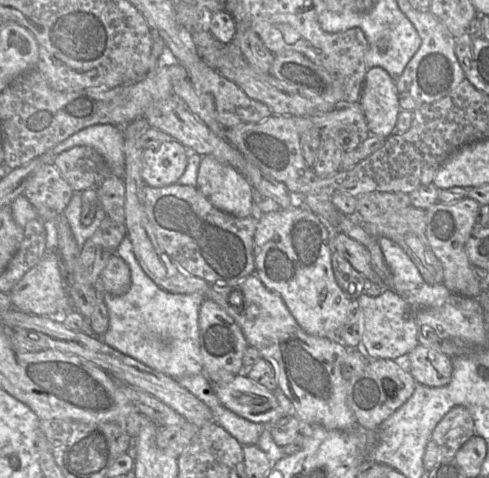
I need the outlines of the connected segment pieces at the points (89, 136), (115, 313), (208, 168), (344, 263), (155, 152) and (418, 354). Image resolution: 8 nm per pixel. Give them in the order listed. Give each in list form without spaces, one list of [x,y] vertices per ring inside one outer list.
[[[96,124],[86,127],[37,158],[58,155],[74,146],[88,146],[102,155],[108,165],[111,176],[123,178],[125,151],[122,128],[111,124]]]
[[[126,236],[115,255],[122,258],[130,269],[131,286],[127,293],[115,296],[103,292],[108,309],[109,327],[101,337],[111,348],[129,356],[162,374],[169,375],[211,410],[213,422],[225,429],[242,445],[257,445],[261,434],[272,424],[245,420],[225,408],[217,398],[212,383],[204,374],[199,343],[199,309],[206,295],[172,294],[159,288],[142,270]]]
[[[212,156],[202,157],[196,188],[223,212],[238,218],[255,213],[252,185],[247,178]]]
[[[337,251],[331,255],[331,266],[339,287],[350,300],[357,300],[365,291],[368,280]]]
[[[176,140],[144,149],[141,176],[145,185],[162,188],[177,184],[186,169],[189,154],[188,149]]]
[[[422,345],[407,355],[404,365],[418,385],[442,387],[448,385],[452,377],[452,358]]]

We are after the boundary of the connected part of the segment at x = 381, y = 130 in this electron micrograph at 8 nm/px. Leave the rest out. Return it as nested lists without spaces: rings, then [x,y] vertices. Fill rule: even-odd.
[[[380,67],[366,72],[359,103],[373,135],[388,138],[394,134],[401,110],[395,81]]]

